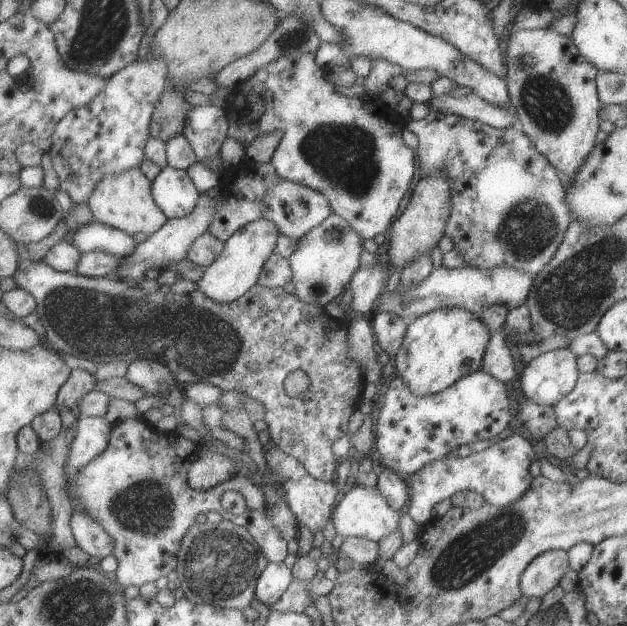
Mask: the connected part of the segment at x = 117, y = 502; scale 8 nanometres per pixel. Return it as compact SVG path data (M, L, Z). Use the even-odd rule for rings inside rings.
M133 417L113 425L108 448L83 467L72 482L87 515L92 515L115 538L118 569L114 578L122 586L142 588L177 570L184 537L196 525L200 514L212 511L247 528L265 552L268 563L281 563L288 558L288 541L266 516L264 491L248 478L234 475L208 490L198 490L190 484L189 472L202 452L202 441L193 442L177 431L162 432L145 418ZM226 491L238 491L247 498L248 507L243 515L232 514L224 508L222 499Z

